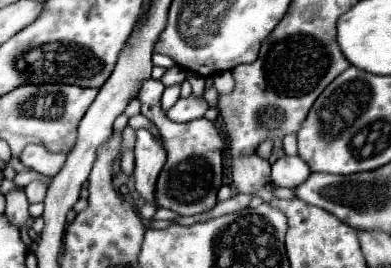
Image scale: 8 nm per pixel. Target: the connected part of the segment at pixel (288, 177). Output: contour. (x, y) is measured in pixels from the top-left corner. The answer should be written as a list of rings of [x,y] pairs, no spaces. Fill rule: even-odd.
[[[283,157],[279,161],[273,163],[271,167],[271,177],[273,177],[273,185],[275,187],[287,187],[287,189],[295,189],[297,185],[305,183],[309,179],[311,171],[305,165],[305,161],[301,161],[301,157]]]

